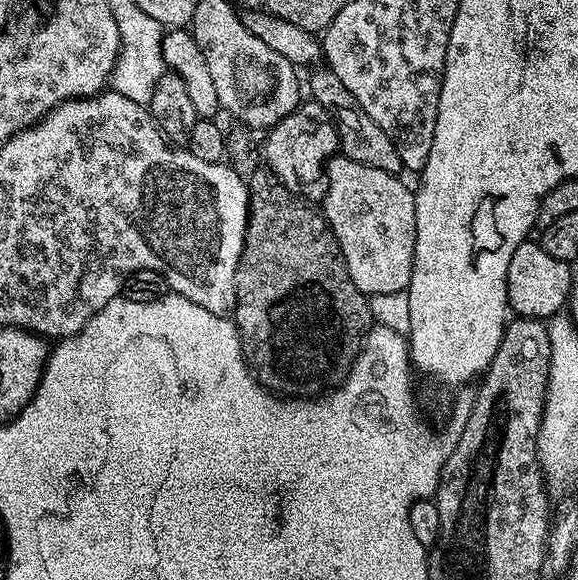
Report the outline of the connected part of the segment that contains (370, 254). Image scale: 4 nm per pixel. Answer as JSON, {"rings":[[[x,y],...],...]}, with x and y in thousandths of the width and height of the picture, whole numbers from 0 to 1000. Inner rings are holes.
{"rings":[[[592,264],[574,267],[566,281],[566,329],[555,345],[555,362],[590,429],[604,478],[611,478],[611,491],[618,491],[618,498],[637,512],[652,505],[702,502],[715,471],[715,429],[721,416],[718,331],[709,321],[704,324],[694,309],[689,300],[628,284]]]}

